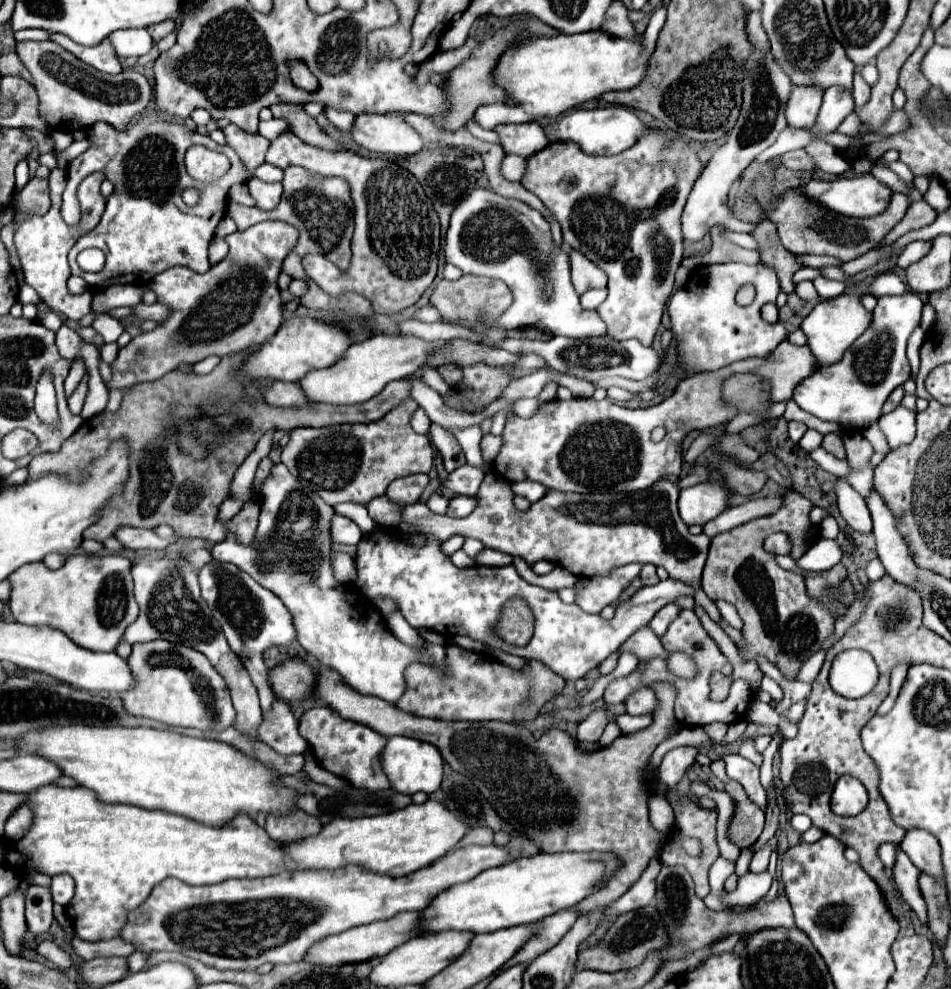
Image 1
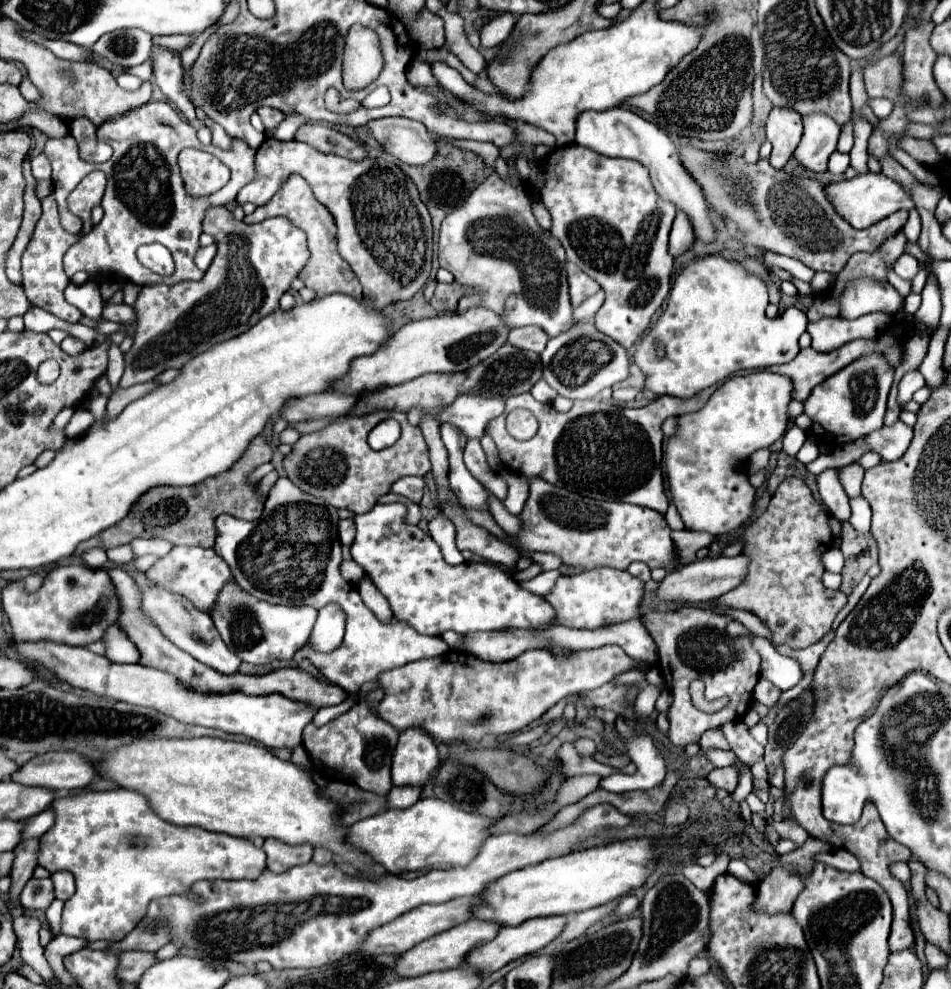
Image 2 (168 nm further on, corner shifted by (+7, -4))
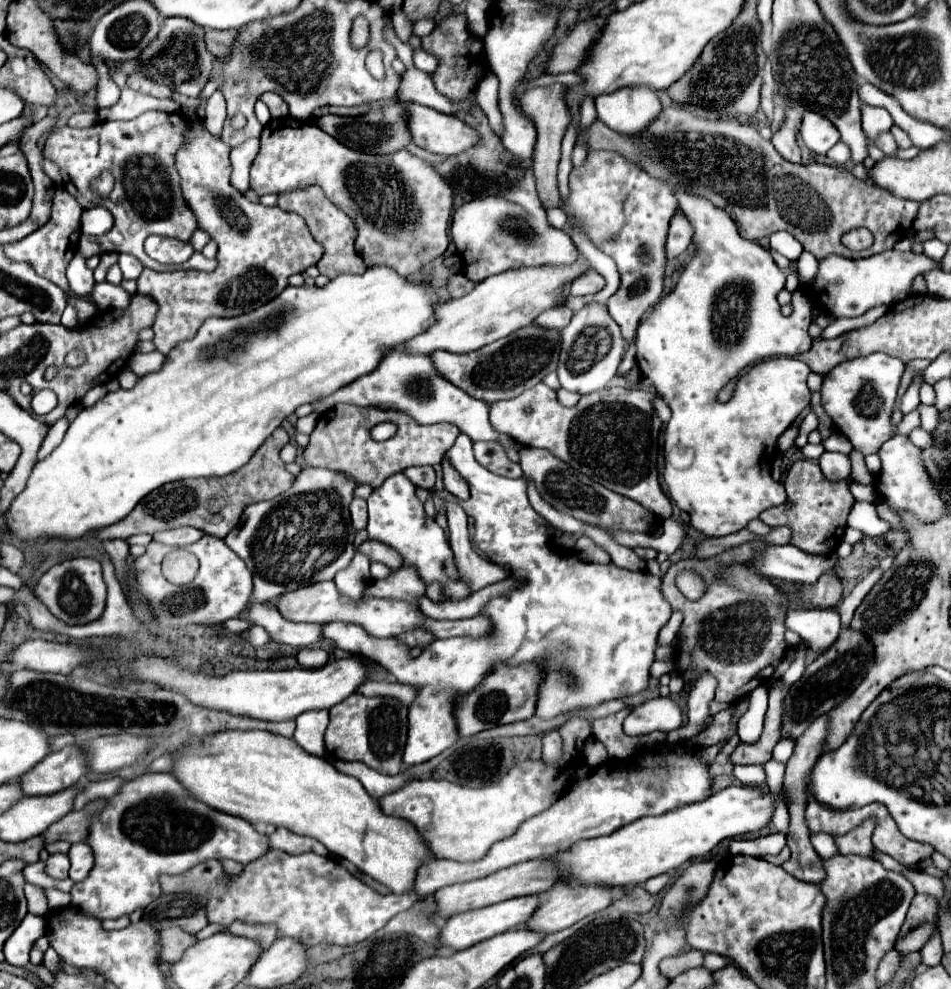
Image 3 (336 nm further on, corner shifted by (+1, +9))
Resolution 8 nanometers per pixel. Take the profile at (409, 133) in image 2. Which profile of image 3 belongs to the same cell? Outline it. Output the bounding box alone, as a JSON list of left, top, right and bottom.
[406,103,478,157]

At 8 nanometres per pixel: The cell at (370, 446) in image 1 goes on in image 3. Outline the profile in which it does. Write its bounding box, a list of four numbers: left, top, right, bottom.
[304,405,458,487]

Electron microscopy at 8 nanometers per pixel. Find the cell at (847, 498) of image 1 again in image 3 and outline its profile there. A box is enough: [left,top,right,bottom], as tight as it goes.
[818,451,852,483]

